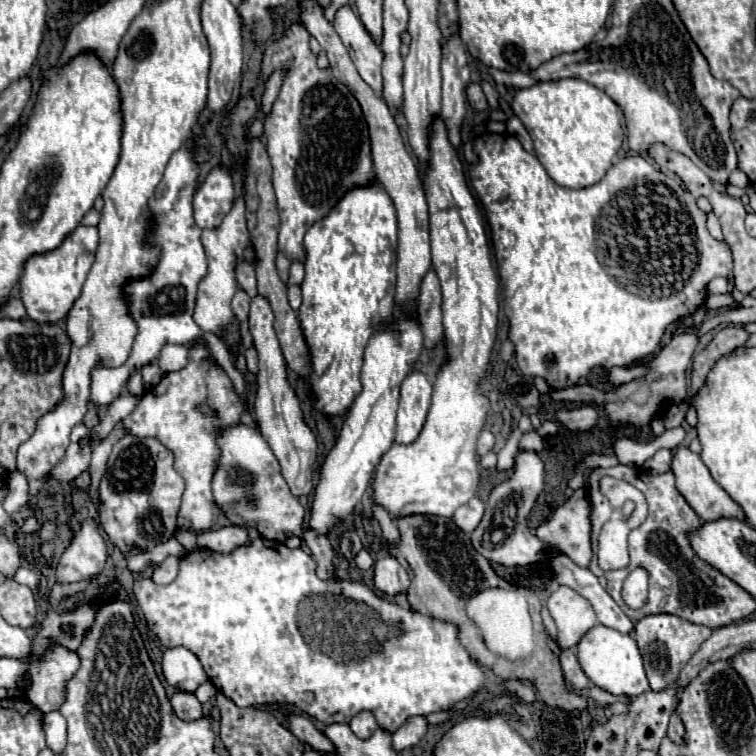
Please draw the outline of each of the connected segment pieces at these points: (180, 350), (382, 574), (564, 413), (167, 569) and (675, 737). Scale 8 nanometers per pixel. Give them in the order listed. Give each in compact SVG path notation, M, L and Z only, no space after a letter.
M179 344L165 346L159 356L159 368L161 372L171 372L183 368L185 360L187 360L187 346L179 346Z
M381 558L375 562L375 588L387 596L397 596L407 592L409 588L409 574L407 570L393 558Z
M593 406L561 410L557 412L557 422L569 430L589 430L597 422L597 410Z
M167 556L167 558L155 568L155 572L153 572L151 578L153 578L157 584L169 584L169 582L175 580L177 570L179 570L179 558L177 558L177 556Z
M677 714L671 716L671 722L669 722L669 738L675 742L675 744L683 744L683 734L685 734L685 728L681 724L681 720L677 718Z

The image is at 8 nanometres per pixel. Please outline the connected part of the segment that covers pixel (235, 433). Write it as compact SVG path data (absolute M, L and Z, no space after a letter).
M241 424L241 428L229 428L229 432L221 436L221 468L217 468L213 476L213 496L217 504L221 504L225 516L237 526L257 530L261 536L275 542L285 542L289 536L303 538L317 564L317 576L321 580L335 578L331 542L327 536L305 528L305 510L291 494L285 478L281 476L277 458L255 428Z

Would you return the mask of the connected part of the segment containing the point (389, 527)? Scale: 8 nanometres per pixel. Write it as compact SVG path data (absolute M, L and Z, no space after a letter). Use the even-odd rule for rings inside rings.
M373 506L373 518L381 524L381 530L383 530L385 540L391 542L391 544L397 544L399 542L399 530L397 530L395 520L381 506Z

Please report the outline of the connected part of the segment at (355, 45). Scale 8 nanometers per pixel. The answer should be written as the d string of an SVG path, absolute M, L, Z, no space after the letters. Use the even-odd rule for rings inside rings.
M345 4L337 10L333 28L339 34L339 38L343 40L345 48L349 50L349 56L351 56L353 64L357 66L357 72L361 74L361 78L375 90L377 96L381 96L381 88L383 88L381 50L379 50L379 46L373 44L371 36L367 34L367 30L363 28L361 20L357 18L357 14L351 10L349 4Z

